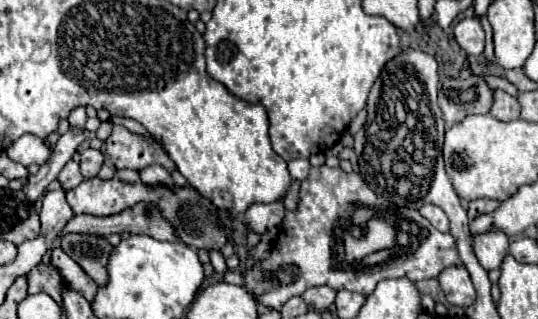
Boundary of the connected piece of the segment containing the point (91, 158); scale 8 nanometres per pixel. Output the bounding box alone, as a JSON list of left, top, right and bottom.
[80,148,104,178]

